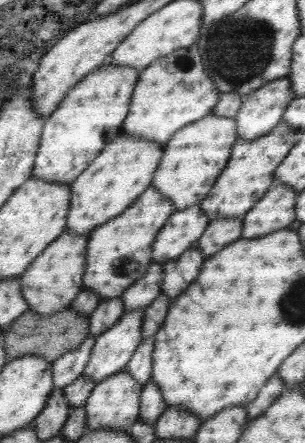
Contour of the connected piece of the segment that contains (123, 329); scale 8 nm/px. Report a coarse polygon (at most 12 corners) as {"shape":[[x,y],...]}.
{"shape":[[144,308],[96,338],[82,376],[100,384],[125,370],[142,342]]}

